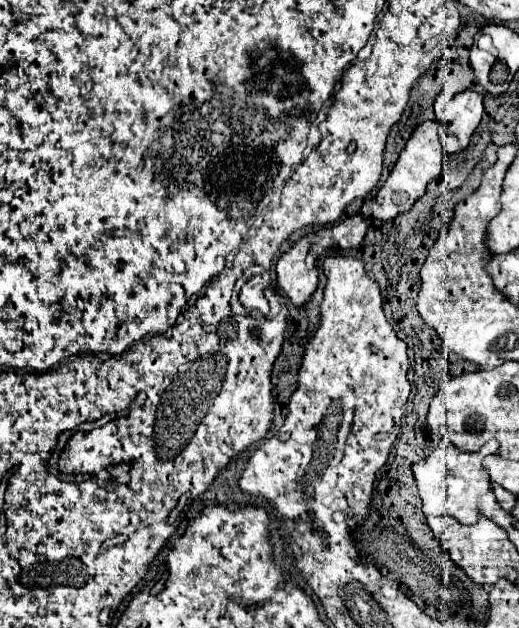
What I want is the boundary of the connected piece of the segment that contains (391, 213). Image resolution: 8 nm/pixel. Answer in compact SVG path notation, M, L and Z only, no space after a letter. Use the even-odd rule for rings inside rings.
M427 120L415 128L415 132L407 140L395 168L391 170L387 182L379 188L379 192L373 200L366 201L362 206L361 214L365 218L375 218L375 220L383 220L383 222L397 218L399 214L411 210L411 206L425 194L425 188L433 178L441 176L443 148L441 148L439 132L441 132L441 124L437 124L437 120Z

